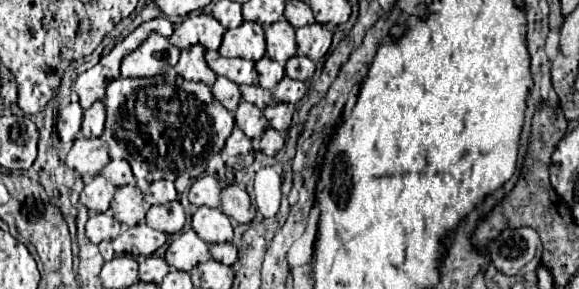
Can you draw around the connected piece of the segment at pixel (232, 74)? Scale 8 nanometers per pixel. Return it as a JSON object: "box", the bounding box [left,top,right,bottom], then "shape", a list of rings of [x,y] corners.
{"box":[205,51,259,85],"shape":[[[207,51],[205,61],[217,75],[223,75],[237,85],[243,85],[243,83],[253,83],[255,85],[259,81],[259,75],[257,75],[257,69],[255,69],[253,61],[227,59],[227,57],[221,57],[217,51]]]}

